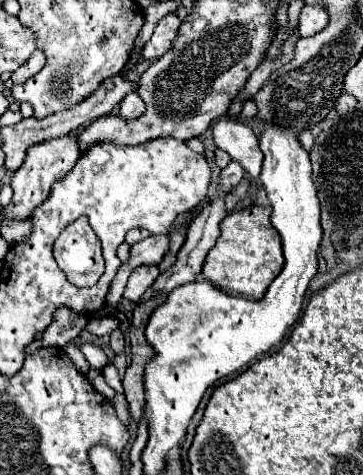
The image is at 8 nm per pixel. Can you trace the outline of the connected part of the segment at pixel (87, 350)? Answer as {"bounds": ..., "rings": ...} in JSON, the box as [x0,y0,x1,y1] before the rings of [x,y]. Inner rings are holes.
{"bounds":[80,342,108,370],"rings":[[[86,342],[80,346],[80,350],[84,352],[90,368],[96,368],[96,370],[102,370],[106,364],[108,364],[108,356],[104,354],[104,348],[96,342]]]}

